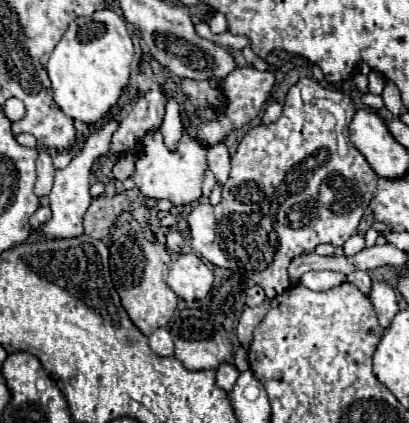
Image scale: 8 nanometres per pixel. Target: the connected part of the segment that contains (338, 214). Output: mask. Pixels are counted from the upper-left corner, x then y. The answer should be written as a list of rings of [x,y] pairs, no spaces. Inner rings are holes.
[[[299,79],[299,83],[287,91],[281,117],[275,123],[253,127],[241,139],[237,153],[231,157],[231,173],[223,185],[221,203],[197,203],[187,213],[193,251],[217,267],[245,271],[245,277],[259,283],[267,297],[273,299],[289,289],[287,265],[293,257],[313,253],[321,243],[343,247],[349,237],[357,235],[365,205],[369,205],[379,177],[351,139],[335,131],[335,113],[353,115],[355,111],[351,97],[339,93],[339,89],[323,87],[315,79]],[[303,89],[311,89],[311,97],[303,97]],[[321,105],[335,105],[337,109],[329,111],[329,107]]]

